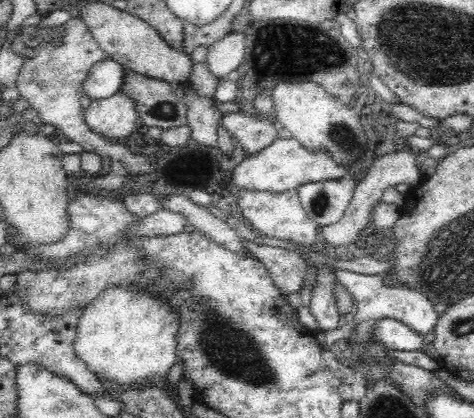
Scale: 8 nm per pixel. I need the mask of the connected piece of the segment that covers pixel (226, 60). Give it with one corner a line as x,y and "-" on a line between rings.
231,33
213,42
207,48
207,65
211,74
218,79
226,78
233,70
238,70
245,52
245,35

